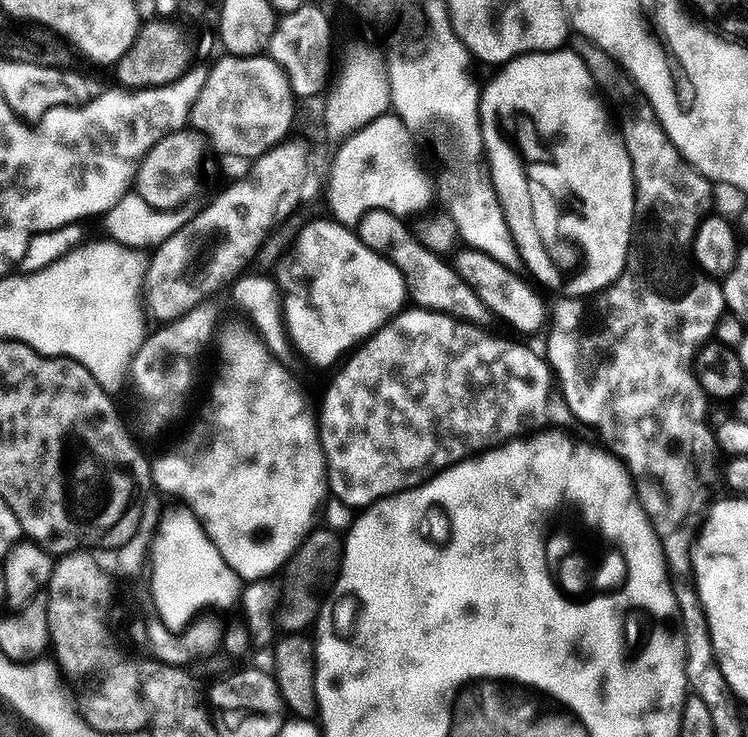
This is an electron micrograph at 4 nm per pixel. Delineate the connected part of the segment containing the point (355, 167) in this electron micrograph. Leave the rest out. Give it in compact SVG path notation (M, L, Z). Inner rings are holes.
M393 112L380 115L364 127L355 130L339 143L328 178L328 206L337 223L354 228L370 210L382 209L401 218L423 213L434 200L434 184L418 162L412 140L411 127Z

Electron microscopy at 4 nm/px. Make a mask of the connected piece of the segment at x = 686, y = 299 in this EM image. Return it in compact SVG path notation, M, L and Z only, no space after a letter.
M580 38L575 41L574 51L582 58L582 62L586 62L586 70L590 70L590 74L594 78L596 87L600 89L601 93L613 96L614 99L620 100L620 120L618 119L618 127L620 129L620 136L624 139L626 146L626 154L630 154L630 166L634 174L634 186L636 187L636 222L632 226L632 244L628 248L628 257L626 258L626 266L622 270L622 274L615 282L603 292L595 293L591 298L577 298L574 296L566 296L557 299L557 304L554 303L550 308L550 327L547 329L546 337L548 336L548 352L546 351L546 359L549 368L552 369L555 379L558 381L558 392L564 395L564 400L568 403L568 408L581 420L584 424L589 424L602 439L606 445L607 451L611 452L617 460L621 461L625 468L628 469L628 474L632 478L632 485L636 488L636 497L646 518L652 524L657 536L660 537L660 548L664 551L664 563L670 573L672 581L672 593L676 599L676 611L678 613L678 627L684 634L684 665L686 666L686 678L688 679L688 687L691 695L698 698L716 698L712 696L716 690L716 682L718 682L718 674L714 672L714 666L710 666L708 662L708 647L712 644L710 642L710 634L704 634L708 628L706 616L704 614L704 607L700 604L700 599L696 594L694 581L692 579L692 541L691 535L680 532L684 528L684 523L687 522L691 516L699 517L705 511L706 503L704 504L704 484L700 481L700 472L696 469L696 463L700 460L700 455L707 450L708 444L713 443L714 432L710 427L708 428L708 404L710 405L709 397L701 386L699 378L696 376L696 353L709 343L710 337L716 331L716 323L718 318L725 315L726 309L724 306L724 289L713 277L704 275L699 268L696 267L690 253L692 250L692 239L696 233L696 228L700 225L700 221L705 216L709 215L712 204L712 188L713 185L704 175L696 168L691 168L689 164L682 158L682 154L674 146L674 142L670 142L670 138L666 134L666 130L662 130L662 126L658 122L658 118L654 114L654 110L648 105L648 101L643 96L634 91L634 85L628 79L623 68L617 64L615 58L606 54L604 50L598 45L589 40Z

